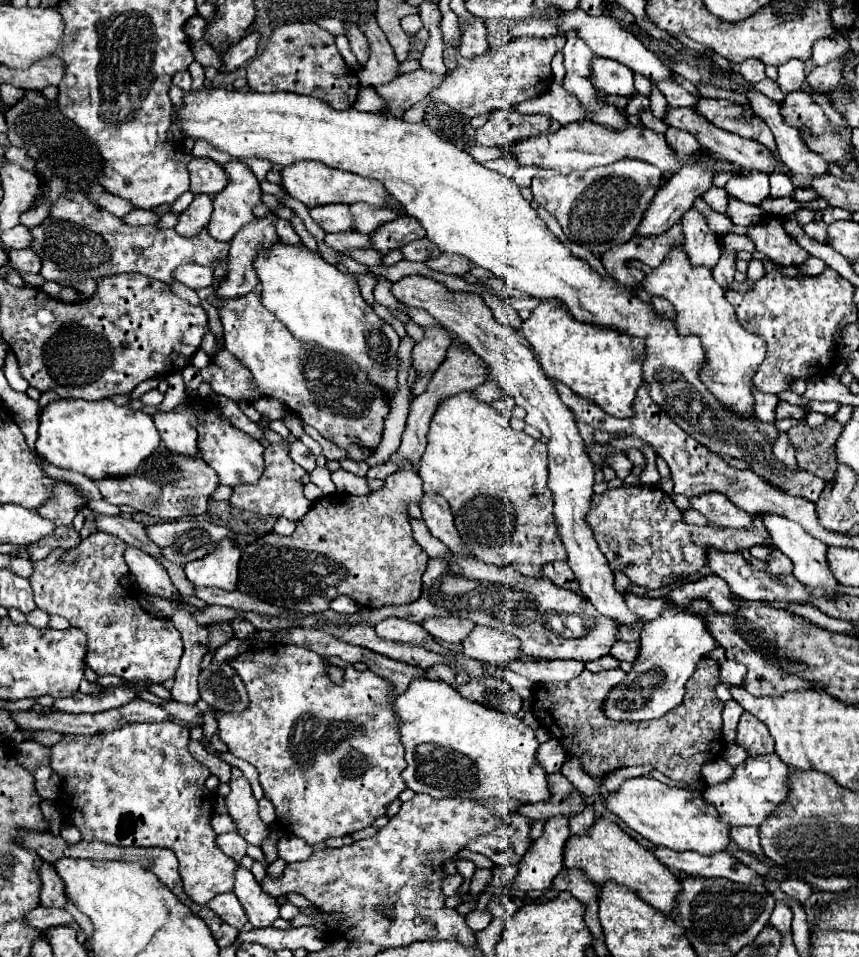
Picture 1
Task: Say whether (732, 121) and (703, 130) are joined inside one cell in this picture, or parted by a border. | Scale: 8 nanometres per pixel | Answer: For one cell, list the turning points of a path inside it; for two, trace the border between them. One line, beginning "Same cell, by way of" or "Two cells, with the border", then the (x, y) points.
Two cells, with the border (693, 107), (694, 112), (699, 113), (710, 124), (728, 132), (733, 132), (738, 136), (757, 140), (757, 143), (771, 148), (778, 160), (781, 159)

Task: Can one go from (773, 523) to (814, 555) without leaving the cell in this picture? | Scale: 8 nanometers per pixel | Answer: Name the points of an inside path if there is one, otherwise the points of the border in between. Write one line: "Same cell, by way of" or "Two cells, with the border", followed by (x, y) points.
Same cell, by way of (793, 542)

